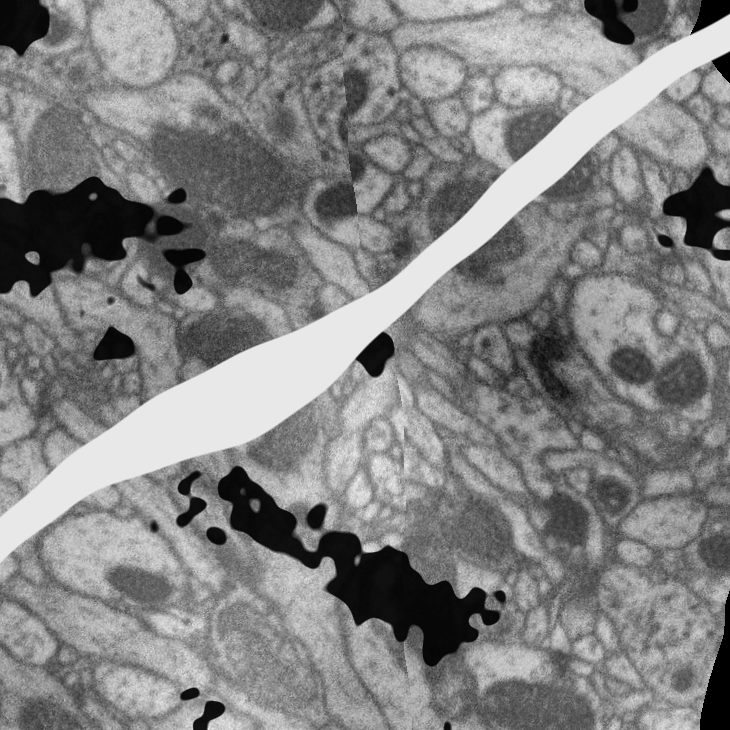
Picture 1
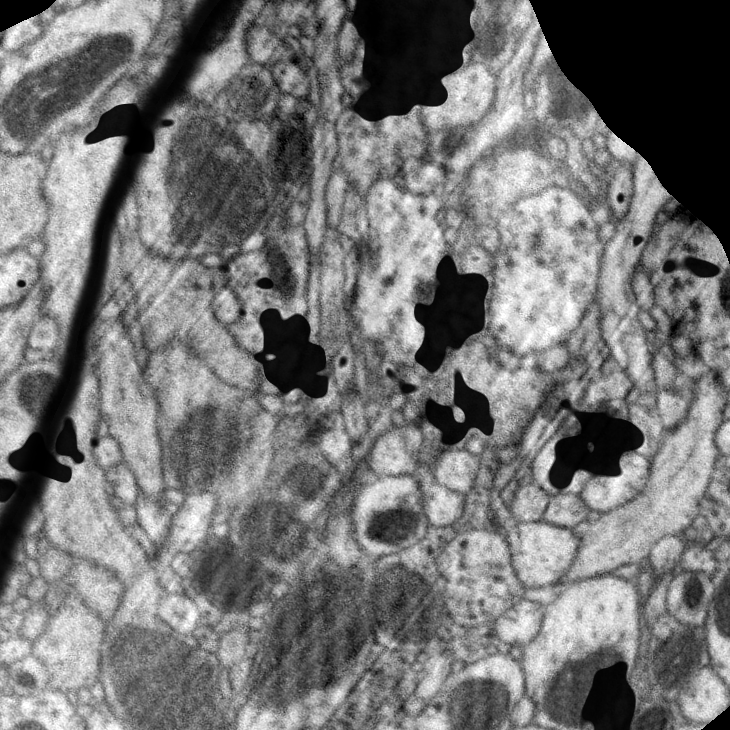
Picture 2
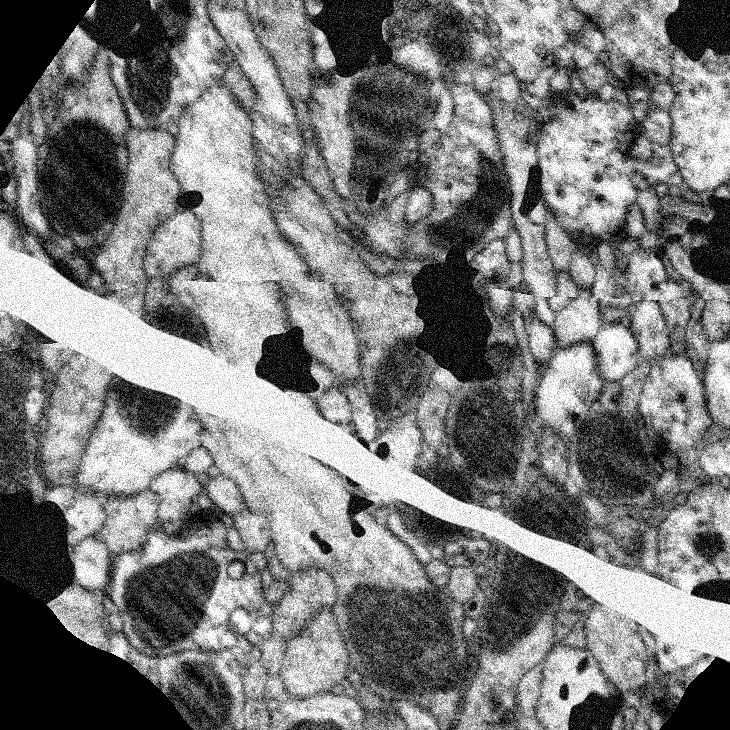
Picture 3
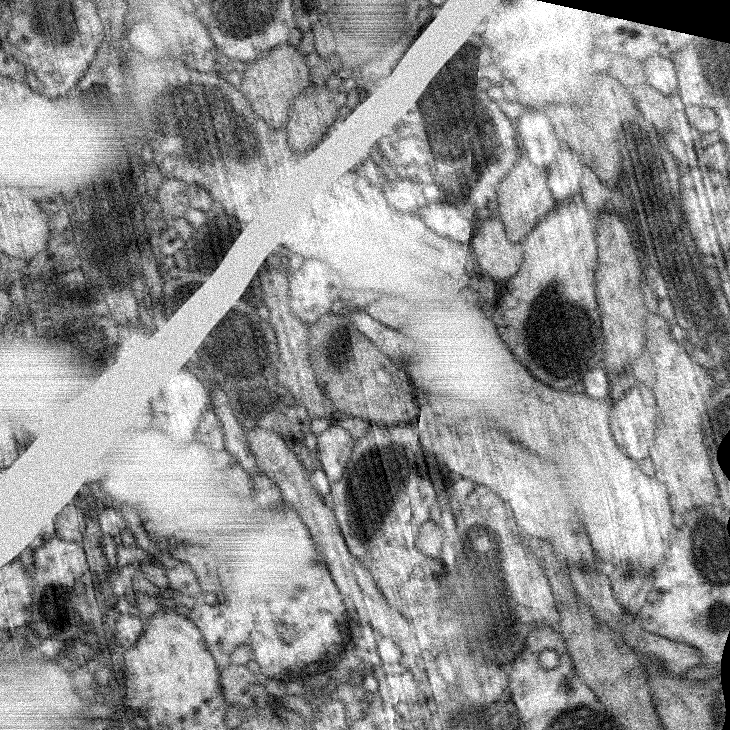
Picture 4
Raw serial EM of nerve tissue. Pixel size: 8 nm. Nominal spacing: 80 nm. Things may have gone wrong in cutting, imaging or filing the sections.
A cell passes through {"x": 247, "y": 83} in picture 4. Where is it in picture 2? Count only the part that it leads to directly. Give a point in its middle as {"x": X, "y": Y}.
{"x": 70, "y": 649}

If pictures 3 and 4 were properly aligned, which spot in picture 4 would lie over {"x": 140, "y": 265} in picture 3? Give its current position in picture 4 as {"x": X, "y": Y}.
{"x": 660, "y": 392}

